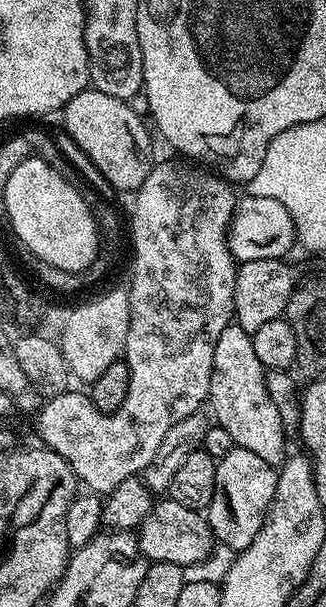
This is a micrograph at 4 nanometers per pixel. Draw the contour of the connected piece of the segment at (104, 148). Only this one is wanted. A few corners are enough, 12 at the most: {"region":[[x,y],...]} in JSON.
{"region":[[89,88],[64,130],[116,190],[152,171],[152,138],[125,99]]}

